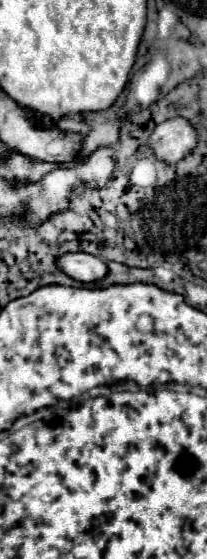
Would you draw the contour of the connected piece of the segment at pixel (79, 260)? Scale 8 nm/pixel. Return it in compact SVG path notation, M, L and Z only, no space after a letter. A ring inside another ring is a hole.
M69 252L59 256L59 260L55 260L57 268L67 274L73 280L79 282L95 282L99 278L103 278L107 274L107 266L101 258L85 254L85 252Z

